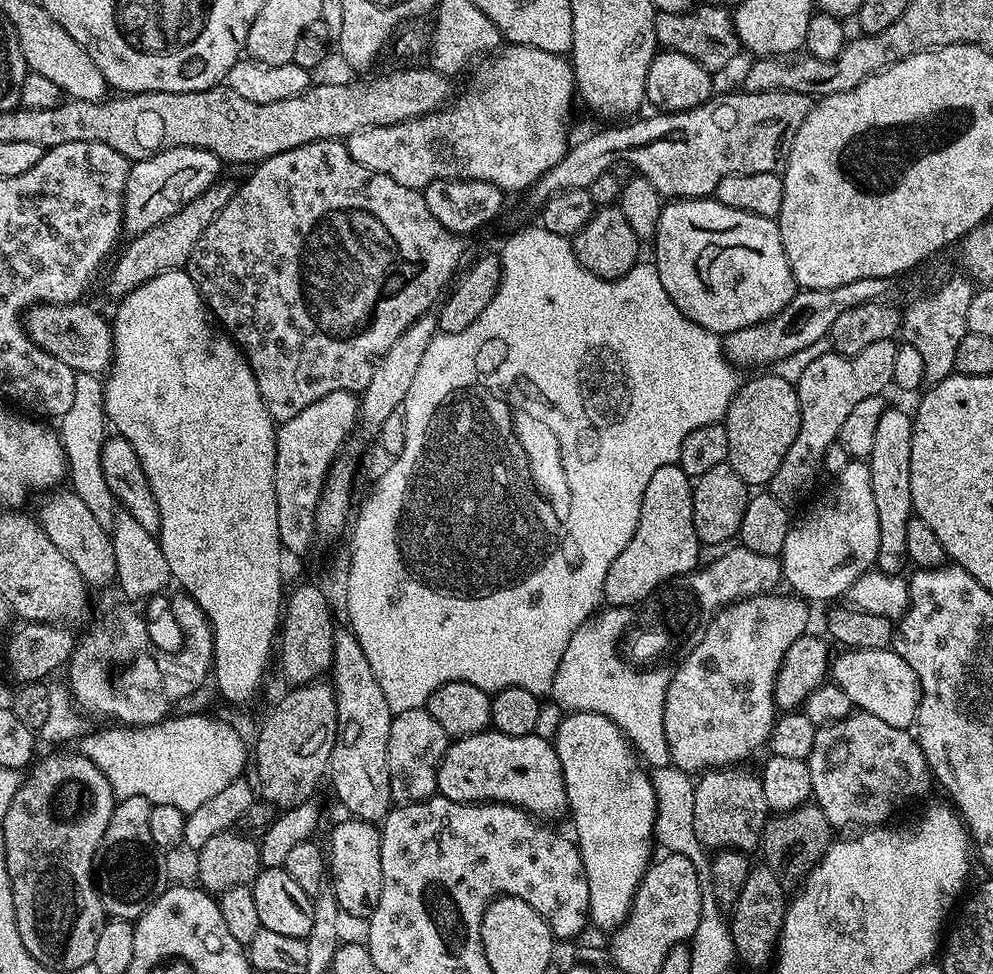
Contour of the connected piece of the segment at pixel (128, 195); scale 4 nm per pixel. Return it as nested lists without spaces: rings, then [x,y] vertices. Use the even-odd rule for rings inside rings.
[[[171,148],[154,154],[145,160],[135,161],[128,169],[128,181],[124,191],[123,231],[128,234],[145,232],[158,222],[178,214],[198,194],[221,179],[222,162],[210,150],[201,148]]]

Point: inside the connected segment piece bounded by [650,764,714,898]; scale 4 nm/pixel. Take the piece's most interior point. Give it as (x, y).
(674, 789)

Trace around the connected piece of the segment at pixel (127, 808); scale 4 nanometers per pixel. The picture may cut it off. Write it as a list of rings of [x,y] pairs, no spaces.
[[[141,796],[120,800],[114,814],[110,814],[102,842],[98,842],[94,865],[96,893],[109,917],[139,920],[140,915],[170,886],[168,872],[160,861],[161,849],[157,848],[150,834],[151,809],[149,800]]]

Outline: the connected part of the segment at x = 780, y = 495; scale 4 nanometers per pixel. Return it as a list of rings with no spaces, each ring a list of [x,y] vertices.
[[[895,339],[874,342],[853,356],[842,356],[835,350],[824,350],[813,355],[810,366],[802,370],[802,378],[795,381],[800,403],[800,429],[798,438],[786,450],[782,466],[766,485],[766,490],[778,502],[789,506],[800,504],[816,488],[824,472],[824,455],[832,444],[840,439],[842,422],[846,422],[850,410],[865,398],[879,396],[894,378],[894,354],[898,347]]]

